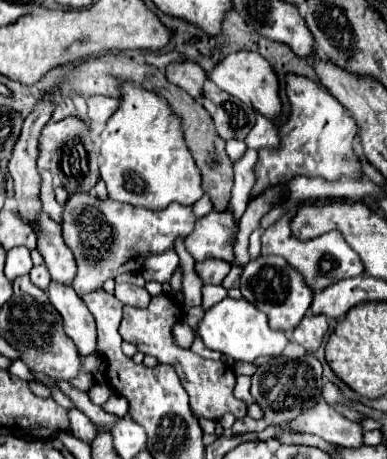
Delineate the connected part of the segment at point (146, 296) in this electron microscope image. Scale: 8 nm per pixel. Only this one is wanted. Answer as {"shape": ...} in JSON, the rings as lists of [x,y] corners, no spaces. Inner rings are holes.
{"shape":[[[117,284],[115,286],[115,296],[129,306],[135,308],[145,308],[151,302],[151,294],[145,288],[133,286],[133,284]]]}

